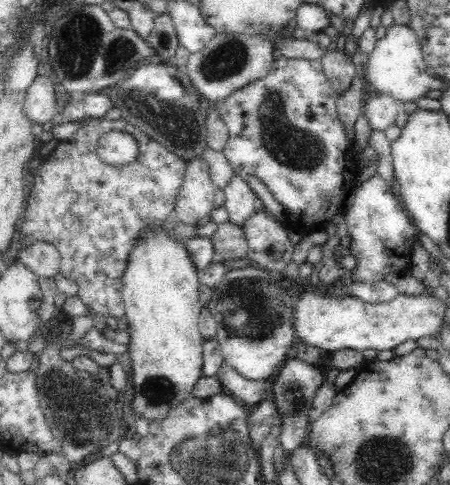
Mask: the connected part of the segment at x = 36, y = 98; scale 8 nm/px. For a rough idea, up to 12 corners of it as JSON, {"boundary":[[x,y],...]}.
{"boundary":[[37,76],[24,108],[32,123],[58,114],[54,83]]}

